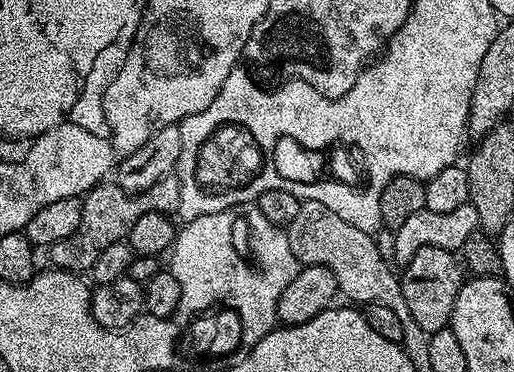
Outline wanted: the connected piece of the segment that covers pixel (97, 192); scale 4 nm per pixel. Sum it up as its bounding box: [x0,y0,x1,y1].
[47,174,181,273]

